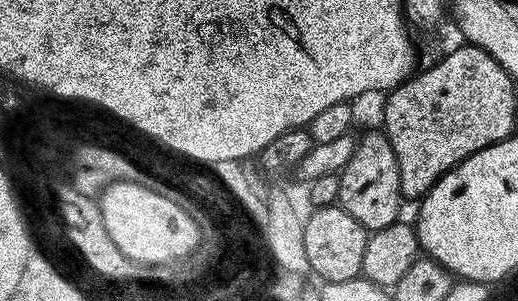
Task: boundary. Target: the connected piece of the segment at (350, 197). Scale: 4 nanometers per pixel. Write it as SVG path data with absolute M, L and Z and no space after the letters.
M385 131L370 132L359 139L352 158L342 167L338 176L340 194L338 204L367 233L384 230L384 226L392 226L399 219L398 211L404 205L404 197L400 190L400 170L396 166L396 154L388 142Z

